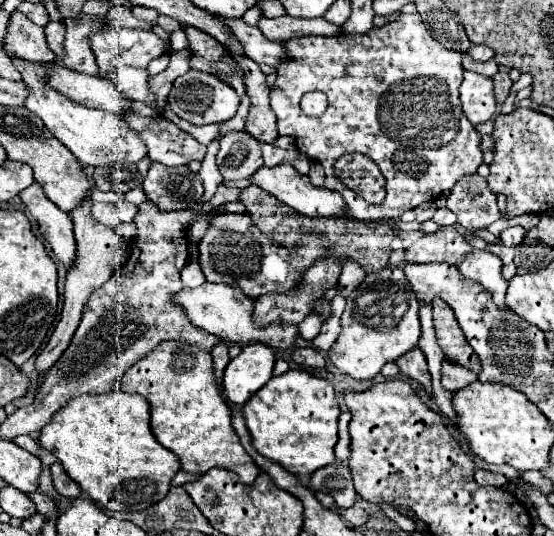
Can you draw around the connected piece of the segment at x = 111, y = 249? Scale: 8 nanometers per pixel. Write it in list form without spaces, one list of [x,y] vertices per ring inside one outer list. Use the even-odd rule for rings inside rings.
[[[87,199],[87,203],[81,203],[73,213],[71,213],[71,219],[75,223],[75,241],[77,241],[77,257],[75,257],[75,263],[73,267],[67,271],[67,283],[65,283],[65,305],[63,305],[63,311],[61,311],[61,321],[59,325],[55,327],[47,347],[41,351],[41,355],[37,357],[35,365],[39,369],[39,373],[43,375],[53,363],[55,359],[59,359],[59,355],[67,349],[79,321],[81,321],[81,315],[83,315],[83,307],[87,305],[91,293],[101,287],[127,259],[126,252],[123,251],[122,238],[119,237],[119,233],[113,229],[113,227],[107,227],[99,221],[93,219],[91,215],[91,199]]]

